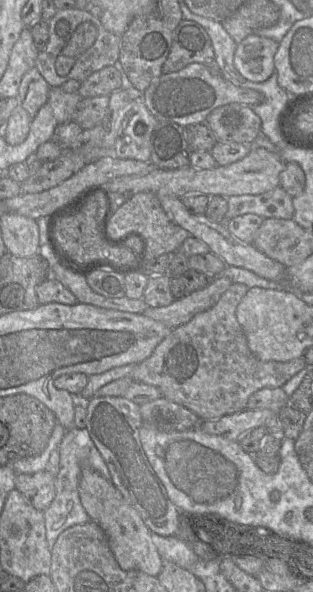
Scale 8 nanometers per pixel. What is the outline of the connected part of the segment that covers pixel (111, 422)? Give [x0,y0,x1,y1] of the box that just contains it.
[86,396,182,535]

